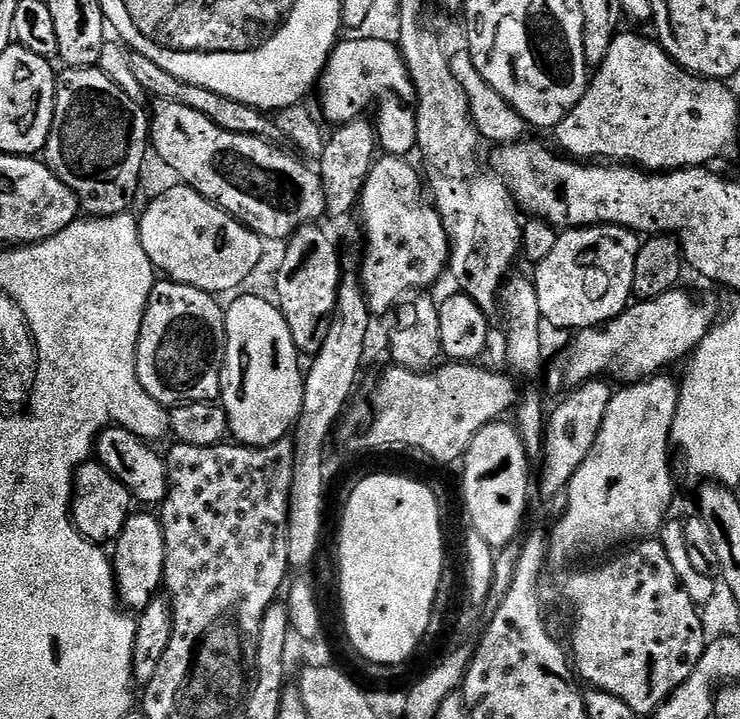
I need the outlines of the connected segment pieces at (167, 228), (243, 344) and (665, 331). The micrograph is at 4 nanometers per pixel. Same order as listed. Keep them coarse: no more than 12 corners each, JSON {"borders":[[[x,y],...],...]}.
{"borders":[[[183,182],[139,213],[157,273],[235,293],[265,241]],[[270,299],[224,314],[219,403],[237,444],[295,429],[305,369]],[[673,290],[577,331],[568,376],[630,385],[687,361],[717,316]]]}

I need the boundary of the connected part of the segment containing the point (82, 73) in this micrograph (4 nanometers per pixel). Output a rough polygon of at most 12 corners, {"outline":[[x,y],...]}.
{"outline":[[63,69],[42,159],[89,217],[129,211],[150,116]]}

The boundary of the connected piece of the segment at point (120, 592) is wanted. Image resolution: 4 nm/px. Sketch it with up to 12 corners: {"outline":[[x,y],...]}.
{"outline":[[148,510],[128,517],[110,559],[138,614],[164,582],[166,538]]}

